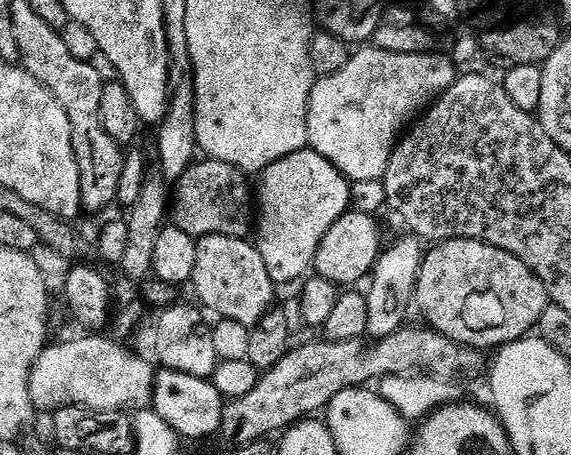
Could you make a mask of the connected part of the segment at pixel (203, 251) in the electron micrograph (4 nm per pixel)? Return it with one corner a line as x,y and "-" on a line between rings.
202,237
195,242
195,261
190,287
196,292
195,300
220,319
233,321
245,327
257,325
265,313
273,308
274,282
266,271
259,253
251,240
244,237

